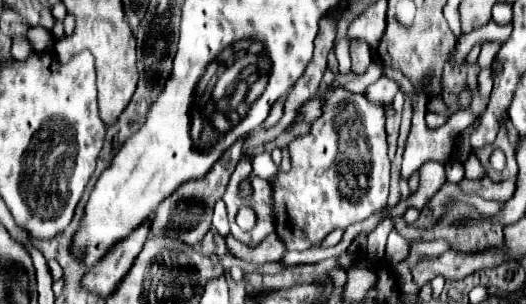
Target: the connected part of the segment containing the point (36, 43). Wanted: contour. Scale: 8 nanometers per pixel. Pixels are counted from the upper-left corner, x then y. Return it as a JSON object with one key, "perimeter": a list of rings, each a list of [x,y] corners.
{"perimeter":[[[29,28],[29,44],[33,46],[35,52],[47,52],[53,50],[53,36],[49,30],[45,28]]]}

